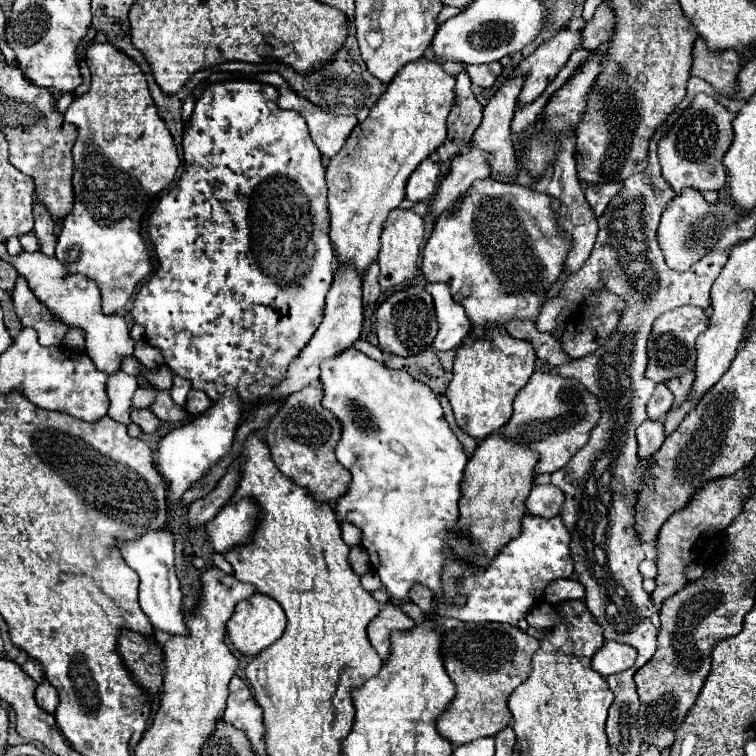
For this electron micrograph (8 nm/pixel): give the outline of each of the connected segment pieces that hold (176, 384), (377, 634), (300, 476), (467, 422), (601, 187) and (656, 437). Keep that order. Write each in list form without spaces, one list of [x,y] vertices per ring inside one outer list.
[[[175,376],[173,378],[173,388],[171,388],[171,398],[177,406],[183,406],[185,404],[185,398],[187,398],[187,392],[191,390],[191,384],[189,380],[181,378],[181,376]]]
[[[385,604],[385,608],[379,612],[379,616],[375,616],[369,626],[367,626],[367,634],[369,640],[373,644],[373,648],[377,650],[377,654],[381,656],[381,660],[389,658],[389,636],[393,630],[409,630],[413,628],[413,620],[395,604]]]
[[[307,386],[301,392],[287,396],[283,408],[267,426],[265,442],[271,450],[273,462],[287,478],[297,486],[307,488],[317,502],[325,502],[335,508],[337,500],[347,494],[351,472],[335,458],[335,446],[341,440],[341,424],[327,408],[321,406],[321,398],[323,390],[315,386]]]
[[[489,326],[479,336],[469,336],[471,344],[457,350],[453,360],[453,380],[447,388],[447,398],[453,406],[457,424],[473,438],[483,440],[503,424],[513,412],[513,398],[529,382],[537,368],[537,356],[527,340],[517,340],[505,330]]]
[[[609,182],[609,184],[595,184],[595,186],[587,186],[585,188],[585,198],[589,202],[589,206],[593,208],[595,216],[601,216],[607,208],[607,204],[611,202],[613,196],[617,196],[617,192],[621,192],[623,182]]]
[[[645,420],[637,428],[637,442],[639,442],[639,458],[641,460],[651,458],[665,442],[663,422],[661,420]]]

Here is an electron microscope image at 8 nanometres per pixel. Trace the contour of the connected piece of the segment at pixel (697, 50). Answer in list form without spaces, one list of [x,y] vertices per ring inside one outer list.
[[[701,36],[695,40],[691,74],[709,82],[721,98],[731,98],[735,94],[733,90],[735,90],[739,70],[741,70],[741,64],[735,50],[709,52]]]

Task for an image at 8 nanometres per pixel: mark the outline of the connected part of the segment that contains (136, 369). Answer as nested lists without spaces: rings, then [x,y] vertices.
[[[127,356],[125,360],[123,360],[123,364],[121,364],[121,370],[125,372],[125,374],[131,374],[131,376],[137,376],[139,372],[141,372],[141,362],[135,358],[135,356]]]

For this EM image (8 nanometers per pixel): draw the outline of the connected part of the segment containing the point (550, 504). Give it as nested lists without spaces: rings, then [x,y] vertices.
[[[535,484],[533,490],[527,496],[527,514],[529,516],[539,516],[539,518],[553,518],[559,514],[559,508],[563,504],[563,492],[553,486],[553,484],[545,484],[539,486]]]

